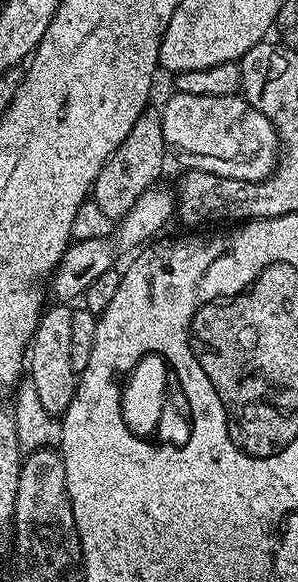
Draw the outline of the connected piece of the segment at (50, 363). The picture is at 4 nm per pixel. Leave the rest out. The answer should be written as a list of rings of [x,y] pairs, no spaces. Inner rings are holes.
[[[67,304],[48,305],[39,315],[39,323],[31,337],[29,347],[29,377],[37,388],[38,399],[46,412],[54,416],[62,416],[70,410],[75,395],[77,375],[71,363],[70,334],[73,325],[72,307]]]

